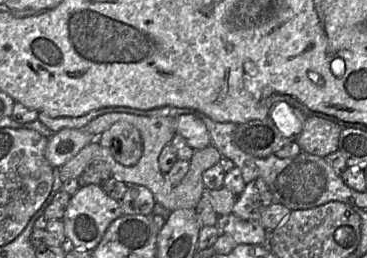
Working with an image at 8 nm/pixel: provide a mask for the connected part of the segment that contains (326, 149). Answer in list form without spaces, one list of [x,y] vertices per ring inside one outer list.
[[[307,116],[303,129],[296,139],[301,150],[309,154],[326,157],[339,149],[342,127],[316,116]]]

